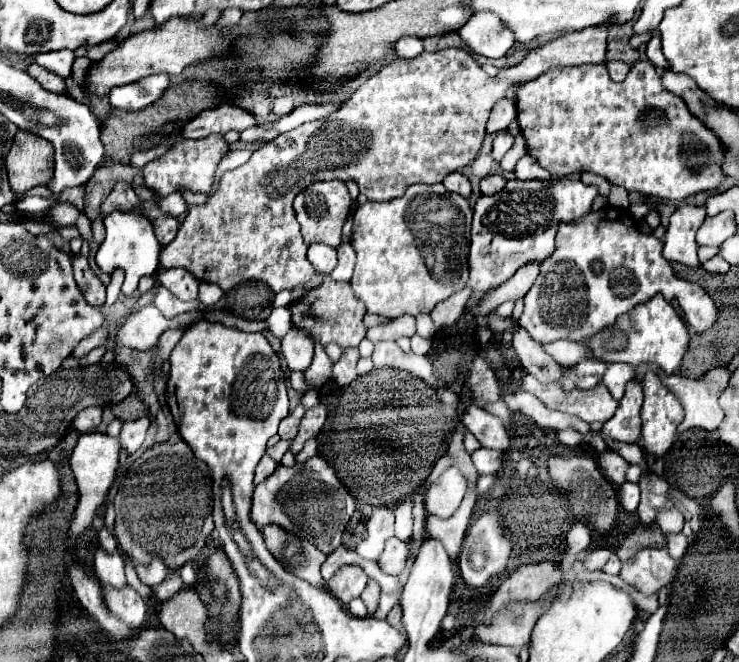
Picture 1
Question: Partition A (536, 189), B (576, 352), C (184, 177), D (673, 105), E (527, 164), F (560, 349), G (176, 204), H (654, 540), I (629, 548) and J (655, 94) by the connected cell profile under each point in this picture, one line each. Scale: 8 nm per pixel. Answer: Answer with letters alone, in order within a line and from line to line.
A
B F
C
D J
E
G
H I

